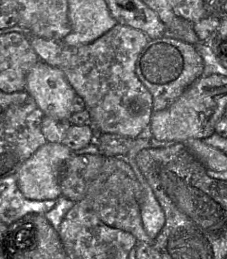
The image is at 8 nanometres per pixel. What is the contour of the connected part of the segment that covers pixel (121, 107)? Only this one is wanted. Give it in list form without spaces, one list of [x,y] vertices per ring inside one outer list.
[[[119,23],[95,41],[75,47],[63,40],[29,36],[39,59],[61,69],[76,94],[84,99],[95,132],[130,138],[140,135],[153,114],[152,95],[136,74],[137,58],[148,40],[144,32]]]

